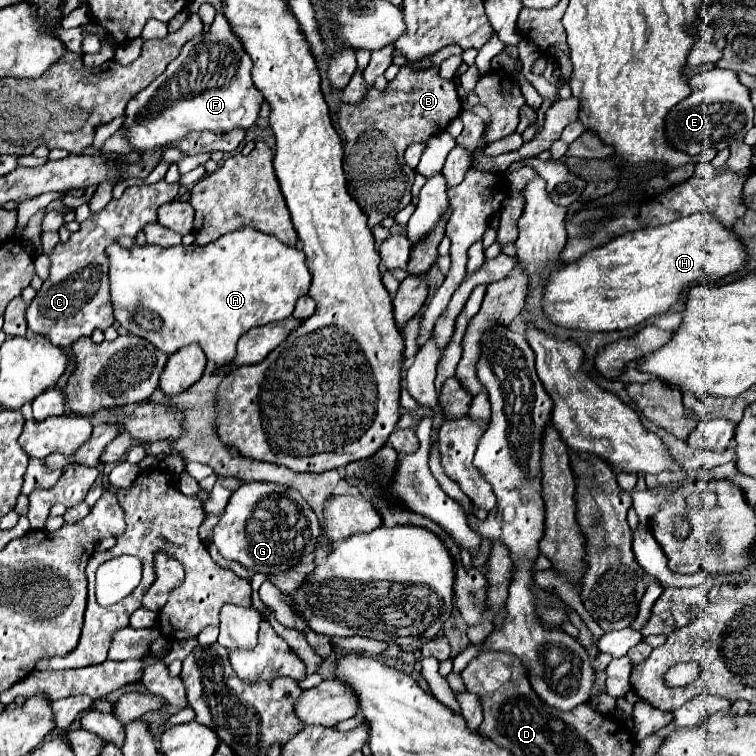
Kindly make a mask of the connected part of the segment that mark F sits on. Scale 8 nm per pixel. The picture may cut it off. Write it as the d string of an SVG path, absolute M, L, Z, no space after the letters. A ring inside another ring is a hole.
M220 11L208 33L192 39L166 71L144 91L130 99L124 127L128 129L134 151L160 149L166 143L182 139L190 131L230 131L234 127L252 127L264 103L252 83L252 61L244 53L230 23Z

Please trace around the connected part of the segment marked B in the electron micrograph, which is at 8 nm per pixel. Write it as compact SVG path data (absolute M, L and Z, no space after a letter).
M456 45L444 47L444 51L438 51L430 59L434 61L432 69L414 71L408 67L400 67L398 77L390 83L386 93L378 93L372 89L360 105L346 105L340 103L338 107L338 125L344 133L344 173L348 183L348 193L354 197L354 201L360 205L360 209L368 217L368 225L378 225L384 217L394 217L398 211L402 211L412 201L412 183L414 183L414 169L410 169L404 161L404 151L412 143L424 143L430 139L430 135L436 135L446 129L446 125L456 119L462 111L462 103L456 95L456 85L448 79L442 79L438 75L438 67L444 59L452 55L460 55L462 49Z

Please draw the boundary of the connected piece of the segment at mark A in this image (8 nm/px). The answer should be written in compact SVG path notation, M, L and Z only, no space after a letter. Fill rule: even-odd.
M242 227L234 233L220 237L204 247L158 247L158 245L132 245L120 247L112 243L106 249L110 263L110 299L114 319L132 335L144 337L160 351L172 355L184 345L200 343L210 367L224 367L236 355L236 343L248 329L266 325L278 319L286 319L294 311L298 297L310 289L310 271L304 263L302 249L288 247L272 235Z

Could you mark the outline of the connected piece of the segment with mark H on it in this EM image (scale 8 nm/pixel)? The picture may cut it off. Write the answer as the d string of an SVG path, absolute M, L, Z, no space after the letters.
M696 213L684 219L676 219L672 223L652 227L652 229L638 229L614 237L606 245L596 247L594 251L584 253L574 263L562 265L548 275L542 293L542 313L544 317L566 329L582 329L582 331L620 331L628 327L636 327L648 317L666 313L680 297L680 293L696 283L708 279L722 279L730 273L744 269L744 247L728 235L726 227L720 227L712 215Z

